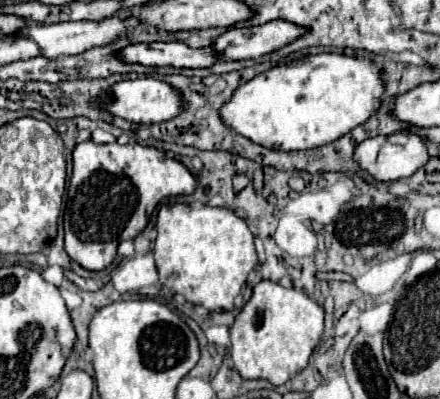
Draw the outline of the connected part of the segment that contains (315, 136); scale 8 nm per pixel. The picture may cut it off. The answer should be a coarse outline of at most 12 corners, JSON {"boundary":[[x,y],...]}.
{"boundary":[[336,52],[274,66],[220,110],[274,150],[324,146],[384,94]]}

